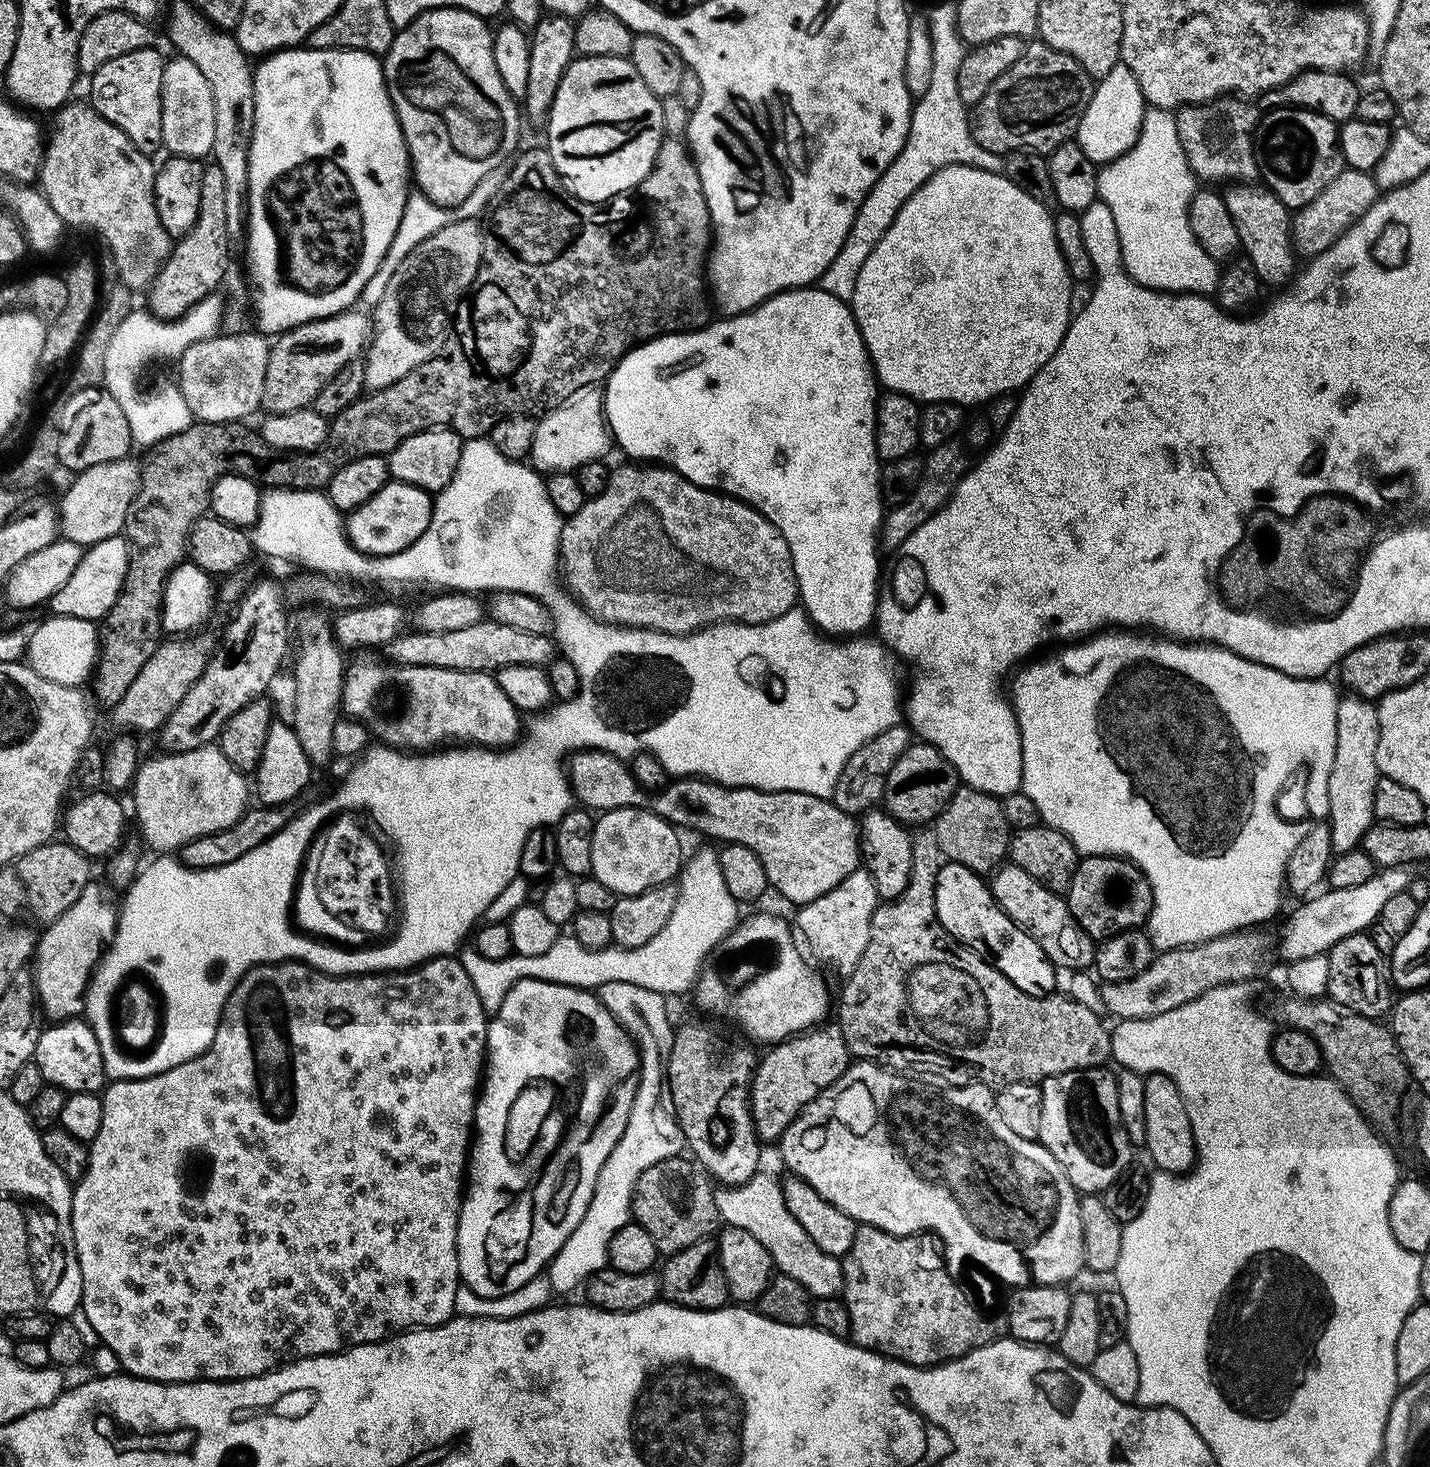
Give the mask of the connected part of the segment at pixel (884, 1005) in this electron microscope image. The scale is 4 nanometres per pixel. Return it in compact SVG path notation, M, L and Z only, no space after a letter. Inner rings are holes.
M920 830L913 835L912 853L914 854L914 862L910 866L910 882L906 882L906 890L902 890L902 894L898 894L898 898L893 900L885 900L876 909L872 916L872 925L870 926L870 942L866 942L866 950L860 955L860 960L856 967L847 973L848 981L844 984L844 989L840 992L840 1017L838 1023L840 1028L846 1030L860 1030L864 1026L868 1026L868 1030L874 1030L872 1026L890 1026L890 1020L900 1020L900 1036L892 1038L892 1040L902 1040L902 1050L906 1050L906 1022L902 1022L902 994L900 994L900 978L902 978L902 992L904 992L904 1020L906 1014L910 1016L912 1024L924 1034L924 1038L928 1036L932 1042L933 1057L945 1056L948 1060L953 1060L956 1064L965 1064L970 1071L973 1072L975 1079L979 1083L989 1086L1003 1086L1005 1084L1013 1084L1014 1082L1043 1082L1046 1078L1057 1076L1058 1074L1066 1074L1070 1070L1078 1070L1079 1068L1098 1068L1109 1063L1112 1055L1112 1037L1109 1029L1104 1029L1104 1024L1100 1021L1101 1017L1094 1010L1086 1010L1086 1006L1082 1006L1078 1001L1072 999L1067 994L1053 994L1051 996L1031 996L1022 990L1018 990L1018 986L1014 986L1014 982L1010 982L993 964L988 963L978 955L972 952L965 944L959 944L949 932L944 929L942 922L938 922L938 914L936 913L936 903L934 902L934 886L936 885L936 875L938 870L942 870L945 864L944 855L938 846L938 838L935 831Z

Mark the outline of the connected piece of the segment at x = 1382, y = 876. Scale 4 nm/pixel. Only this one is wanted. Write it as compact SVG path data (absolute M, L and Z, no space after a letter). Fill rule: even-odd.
M1407 867L1382 868L1362 886L1350 886L1346 890L1328 888L1321 896L1313 895L1284 926L1280 934L1280 956L1284 962L1314 958L1314 954L1327 954L1342 938L1350 938L1359 932L1367 933L1379 921L1382 906L1394 898L1394 894L1409 891Z

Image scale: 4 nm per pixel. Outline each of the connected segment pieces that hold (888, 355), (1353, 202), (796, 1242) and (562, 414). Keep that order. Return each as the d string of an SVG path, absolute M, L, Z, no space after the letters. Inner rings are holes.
M955 164L935 172L905 202L902 210L898 210L894 222L890 222L890 230L886 230L886 234L882 234L882 242L878 242L878 246L870 250L870 258L866 258L866 263L858 273L858 286L854 286L850 307L864 339L868 357L872 359L876 379L887 391L906 394L921 405L950 402L961 406L983 406L989 400L995 400L997 396L1019 393L1036 377L1038 370L1042 370L1042 366L1050 362L1050 358L1060 348L1074 315L1072 287L1074 281L1066 270L1062 250L1058 250L1053 213L1034 202L1034 198L1030 198L1026 190L1018 190L1018 186L1014 186L1014 182L1010 182L1010 178L1001 173Z
M1345 167L1338 178L1334 178L1334 182L1330 182L1330 186L1326 186L1318 198L1314 198L1314 202L1295 209L1292 217L1292 246L1297 257L1311 258L1334 246L1342 233L1350 230L1350 226L1354 226L1354 222L1358 222L1377 199L1375 175Z
M764 1170L757 1171L744 1184L735 1186L720 1186L714 1191L714 1202L718 1206L721 1221L727 1227L747 1230L754 1234L766 1250L770 1250L773 1265L783 1275L794 1278L794 1282L802 1282L806 1290L814 1298L821 1296L836 1296L843 1289L844 1273L842 1264L837 1257L826 1254L798 1226L798 1218L786 1210L786 1198L781 1181L767 1176Z
M593 386L574 390L574 394L570 394L570 398L562 402L562 406L558 406L553 412L544 413L536 420L530 460L544 474L575 473L586 462L604 460L608 447L611 449L613 444L608 421L604 419L604 393L599 387Z

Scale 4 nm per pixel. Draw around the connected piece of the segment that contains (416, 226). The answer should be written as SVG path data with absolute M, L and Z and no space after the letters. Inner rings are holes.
M489 178L484 180L478 186L474 186L474 190L470 190L470 194L461 204L455 204L453 208L443 208L434 202L430 202L430 198L423 196L419 190L409 191L406 198L406 206L402 210L402 222L398 222L398 230L390 242L390 250L383 262L378 266L374 278L370 278L370 282L366 282L366 286L360 295L359 303L361 305L375 306L378 298L382 298L382 293L386 290L394 270L398 270L398 262L402 262L402 258L406 258L406 254L410 254L410 250L414 250L414 246L426 242L426 238L430 238L430 234L438 234L438 230L442 230L442 226L450 226L456 220L470 220L479 217L479 212L481 211L481 215L491 205L499 189L499 179Z

